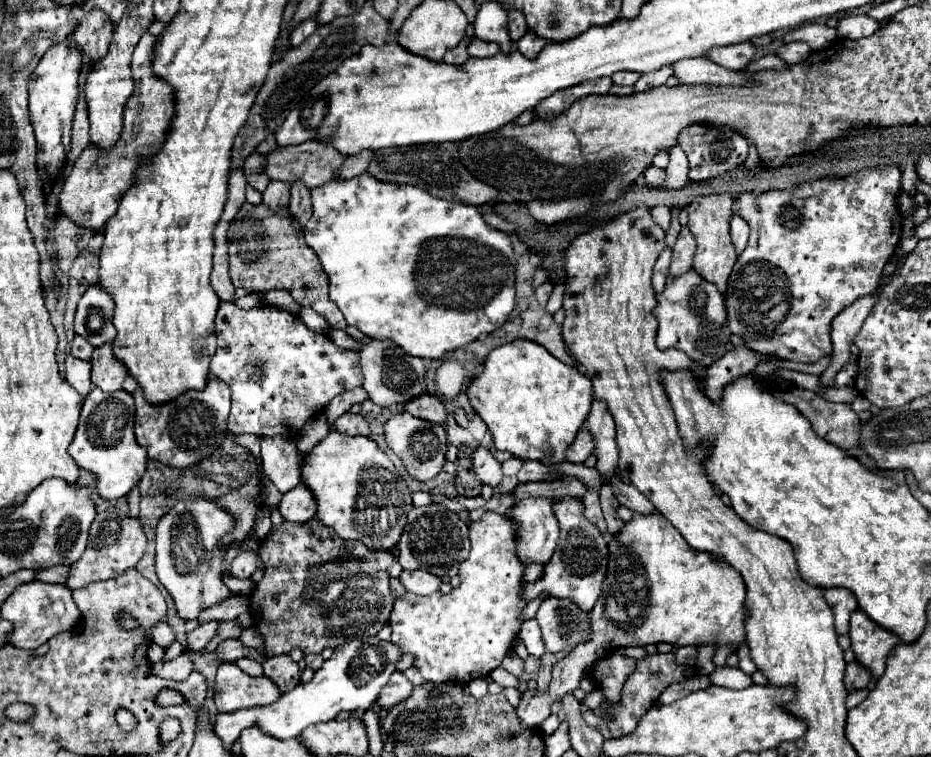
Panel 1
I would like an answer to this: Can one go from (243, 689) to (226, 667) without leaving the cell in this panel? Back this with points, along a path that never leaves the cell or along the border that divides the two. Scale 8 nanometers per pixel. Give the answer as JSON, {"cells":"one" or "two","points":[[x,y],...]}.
{"cells":"one","points":[[238,678]]}

